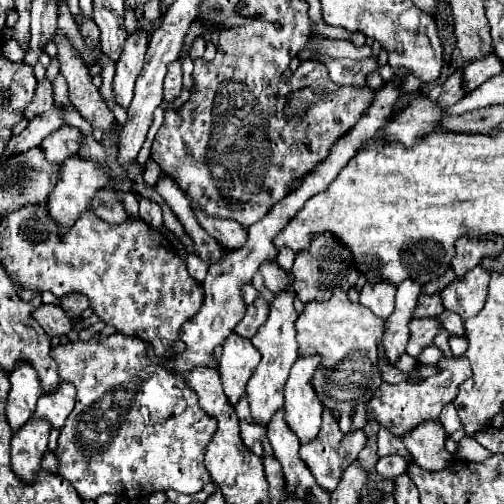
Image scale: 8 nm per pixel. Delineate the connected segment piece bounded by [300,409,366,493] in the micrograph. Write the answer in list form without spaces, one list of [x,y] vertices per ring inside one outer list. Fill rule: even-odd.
[[[324,409],[322,429],[320,429],[320,433],[318,433],[318,437],[314,441],[304,443],[300,447],[300,459],[308,465],[308,469],[312,471],[312,475],[316,479],[316,483],[332,493],[336,489],[336,485],[340,483],[340,477],[342,477],[344,469],[358,457],[358,453],[364,447],[364,443],[366,443],[366,435],[360,429],[358,431],[342,433],[340,427],[338,427],[338,419],[334,417],[334,413],[330,409]]]

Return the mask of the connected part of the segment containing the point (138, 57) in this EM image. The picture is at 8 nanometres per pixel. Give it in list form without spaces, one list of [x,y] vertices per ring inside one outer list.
[[[140,23],[138,31],[128,35],[128,41],[124,41],[124,53],[120,55],[118,69],[114,75],[114,93],[116,93],[116,103],[124,109],[128,109],[132,97],[134,97],[134,83],[136,77],[140,75],[142,63],[144,63],[144,53],[148,49],[148,39],[146,31]]]

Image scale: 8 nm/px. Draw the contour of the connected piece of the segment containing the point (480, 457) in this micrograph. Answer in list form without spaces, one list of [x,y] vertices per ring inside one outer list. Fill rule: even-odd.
[[[466,437],[458,443],[458,449],[456,449],[456,455],[460,459],[466,459],[466,461],[474,461],[474,463],[482,463],[486,461],[492,453],[488,449],[484,449],[480,443],[476,443],[474,439]]]

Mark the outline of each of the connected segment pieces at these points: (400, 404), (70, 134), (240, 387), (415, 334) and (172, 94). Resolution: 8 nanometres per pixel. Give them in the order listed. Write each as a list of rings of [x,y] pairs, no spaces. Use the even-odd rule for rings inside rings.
[[[444,355],[438,363],[436,363],[436,375],[428,377],[428,379],[420,379],[420,381],[402,381],[402,383],[382,383],[376,391],[374,397],[368,403],[368,417],[378,419],[380,425],[388,427],[394,435],[402,435],[410,429],[414,429],[418,423],[428,421],[428,419],[436,419],[442,411],[442,407],[450,401],[456,399],[458,393],[458,385],[464,383],[470,377],[470,365],[468,359],[464,355],[454,357],[454,355]]]
[[[68,125],[60,127],[58,131],[50,133],[40,145],[48,157],[48,161],[54,163],[64,163],[68,157],[78,155],[80,151],[80,129],[72,129]]]
[[[232,333],[222,347],[224,351],[218,363],[218,371],[222,377],[224,393],[234,405],[242,397],[248,379],[260,363],[260,351],[252,345],[250,339],[240,337],[236,333]]]
[[[424,317],[414,319],[410,323],[410,341],[406,347],[406,353],[412,357],[418,357],[426,347],[434,343],[434,337],[442,331],[442,323],[438,317]]]
[[[180,61],[168,65],[168,73],[164,77],[164,101],[172,101],[180,95],[182,89],[182,67]]]

